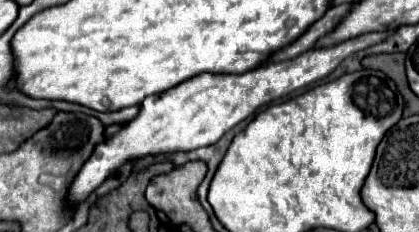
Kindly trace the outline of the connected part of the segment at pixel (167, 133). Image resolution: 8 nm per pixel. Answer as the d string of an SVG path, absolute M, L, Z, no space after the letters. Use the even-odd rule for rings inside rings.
M391 32L363 34L331 48L303 52L301 56L287 62L277 62L271 66L263 66L259 70L249 70L247 74L199 74L197 78L191 78L163 94L147 96L141 102L139 114L133 120L129 120L109 140L95 146L91 158L83 164L77 178L71 182L71 202L83 202L109 176L115 176L125 162L157 154L191 152L195 148L215 144L227 130L255 114L257 108L325 78L337 68L337 64L343 58L385 40L389 34Z

